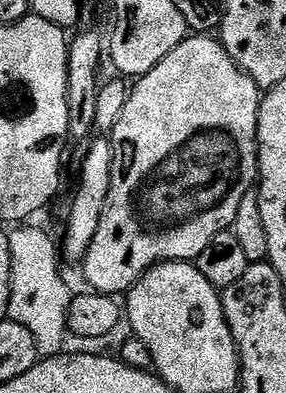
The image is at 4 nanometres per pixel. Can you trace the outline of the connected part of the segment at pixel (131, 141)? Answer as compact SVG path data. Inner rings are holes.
M186 36L151 72L132 83L127 104L123 104L123 114L114 124L111 131L113 143L113 171L111 172L111 192L107 192L107 204L103 208L103 220L99 220L99 229L95 231L95 240L91 248L87 248L87 256L83 263L85 278L89 281L88 289L98 294L110 296L128 295L129 289L139 281L146 272L160 262L193 262L215 240L215 236L226 233L235 220L235 212L239 212L239 204L249 190L254 189L257 176L257 125L259 124L259 108L263 91L231 60L231 56L213 36Z

